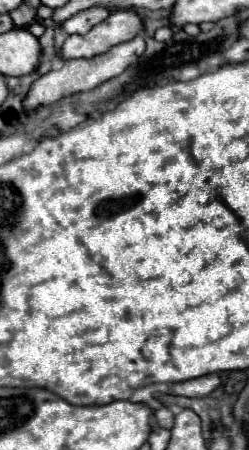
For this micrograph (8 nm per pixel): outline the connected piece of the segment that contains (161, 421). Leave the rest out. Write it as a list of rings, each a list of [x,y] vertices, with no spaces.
[[[162,406],[162,408],[158,408],[158,410],[156,410],[154,420],[156,420],[156,424],[158,424],[158,426],[162,426],[162,428],[170,428],[170,426],[174,424],[174,414],[172,414],[172,410],[170,410],[170,408]]]

